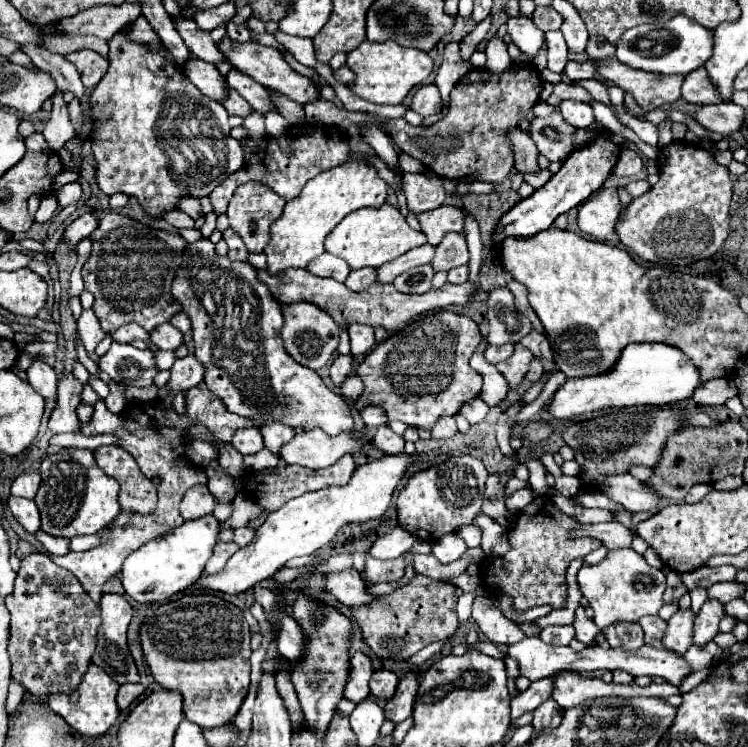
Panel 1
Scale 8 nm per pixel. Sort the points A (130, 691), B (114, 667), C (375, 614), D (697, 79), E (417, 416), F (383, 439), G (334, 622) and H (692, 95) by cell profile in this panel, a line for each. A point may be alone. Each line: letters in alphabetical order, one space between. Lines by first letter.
A
B
C
D H
E
F
G

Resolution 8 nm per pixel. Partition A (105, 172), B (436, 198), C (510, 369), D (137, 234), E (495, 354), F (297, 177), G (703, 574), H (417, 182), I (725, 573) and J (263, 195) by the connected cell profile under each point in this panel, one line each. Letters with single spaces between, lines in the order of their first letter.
A
B H
C
D
E
F
G I
J

